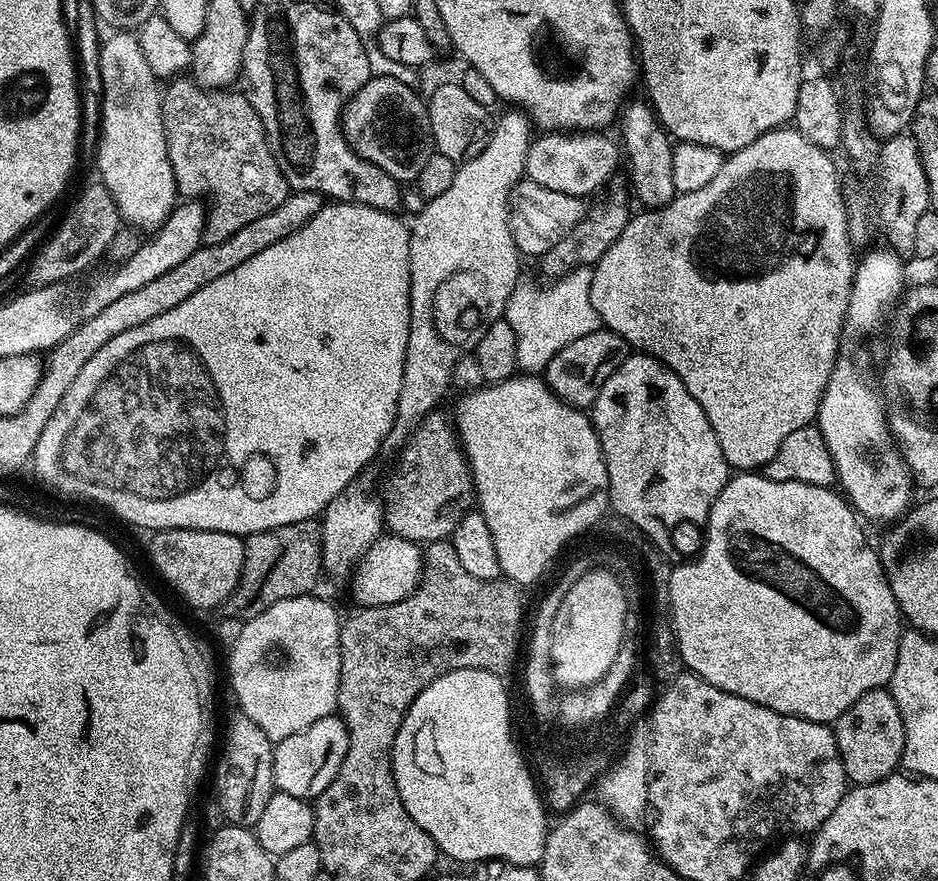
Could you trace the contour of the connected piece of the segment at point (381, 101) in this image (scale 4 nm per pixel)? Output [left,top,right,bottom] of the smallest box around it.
[338,75,434,182]

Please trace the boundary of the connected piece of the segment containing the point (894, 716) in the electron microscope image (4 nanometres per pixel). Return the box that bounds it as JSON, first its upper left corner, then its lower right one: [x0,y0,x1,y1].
[834,687,904,785]

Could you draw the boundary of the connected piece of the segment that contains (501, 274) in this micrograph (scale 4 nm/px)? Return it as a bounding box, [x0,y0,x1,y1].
[384,110,534,450]

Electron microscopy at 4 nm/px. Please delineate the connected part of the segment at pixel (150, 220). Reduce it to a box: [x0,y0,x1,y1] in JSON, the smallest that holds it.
[96,32,178,234]

